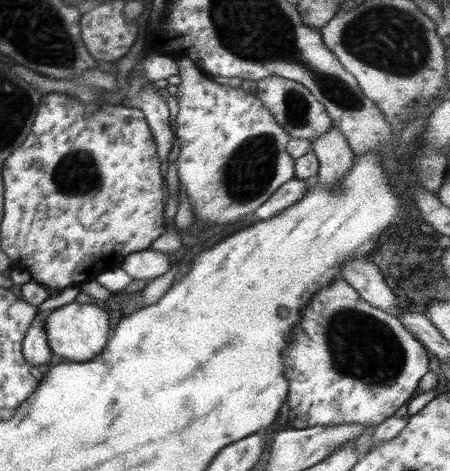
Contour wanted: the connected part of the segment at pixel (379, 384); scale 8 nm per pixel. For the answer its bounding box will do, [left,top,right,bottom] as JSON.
[281,277,429,428]

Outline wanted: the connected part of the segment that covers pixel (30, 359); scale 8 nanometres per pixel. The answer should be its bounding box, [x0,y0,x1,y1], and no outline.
[21,309,52,368]

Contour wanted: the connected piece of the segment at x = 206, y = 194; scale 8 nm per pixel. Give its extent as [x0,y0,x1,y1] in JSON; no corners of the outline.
[176,57,295,224]

